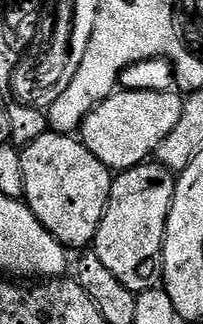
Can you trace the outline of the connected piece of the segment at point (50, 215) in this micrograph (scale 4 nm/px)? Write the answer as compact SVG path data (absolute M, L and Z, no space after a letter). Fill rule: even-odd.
M44 133L35 143L24 146L20 154L25 180L23 200L35 219L70 250L81 251L92 246L109 202L114 174L91 155L84 141L68 133Z

